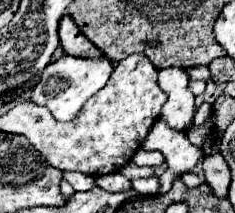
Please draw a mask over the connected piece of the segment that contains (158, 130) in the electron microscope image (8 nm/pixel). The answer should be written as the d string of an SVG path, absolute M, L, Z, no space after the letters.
M156 121L148 133L148 137L142 143L142 149L158 149L166 157L168 169L160 175L160 191L164 193L172 187L174 179L178 179L182 173L192 171L196 163L204 157L204 151L200 147L194 147L184 131L172 131L162 121Z

